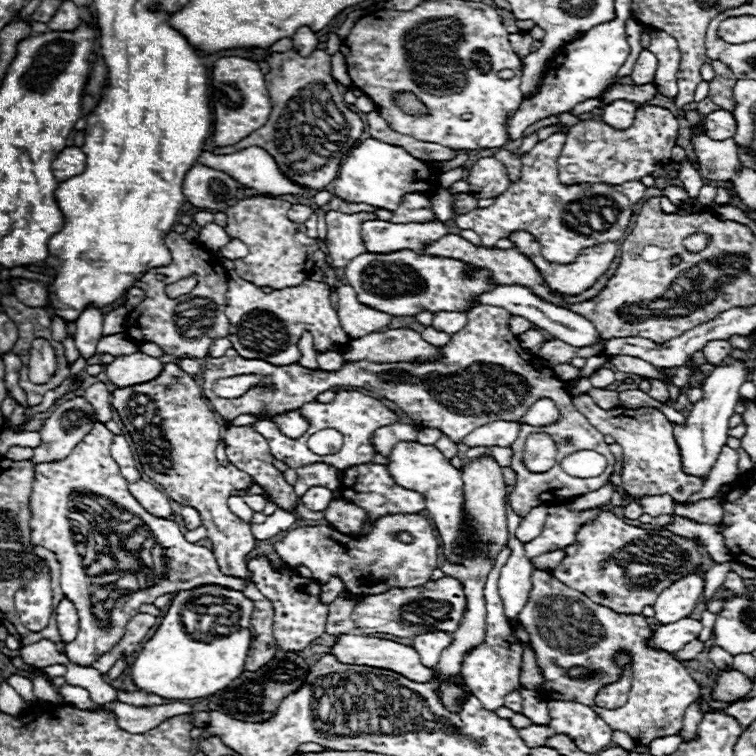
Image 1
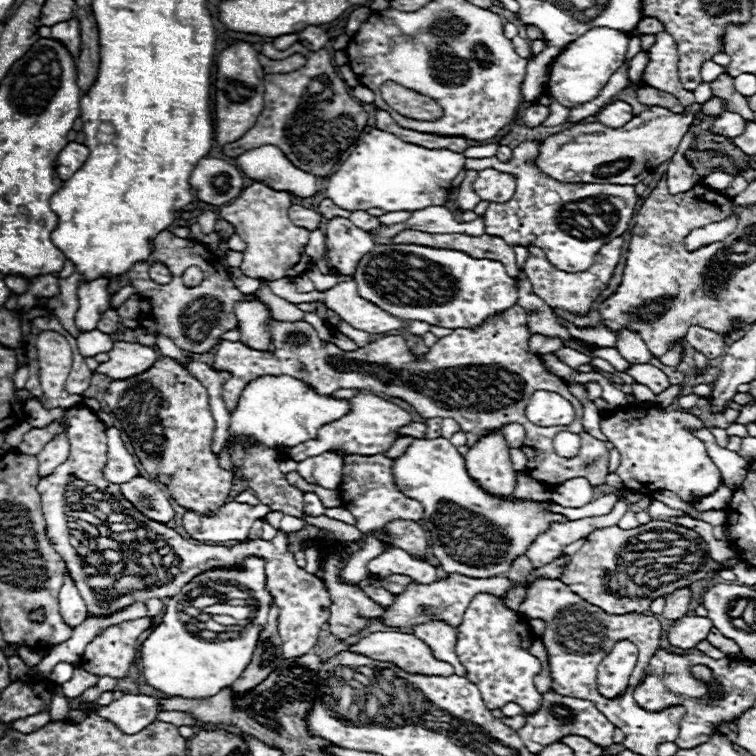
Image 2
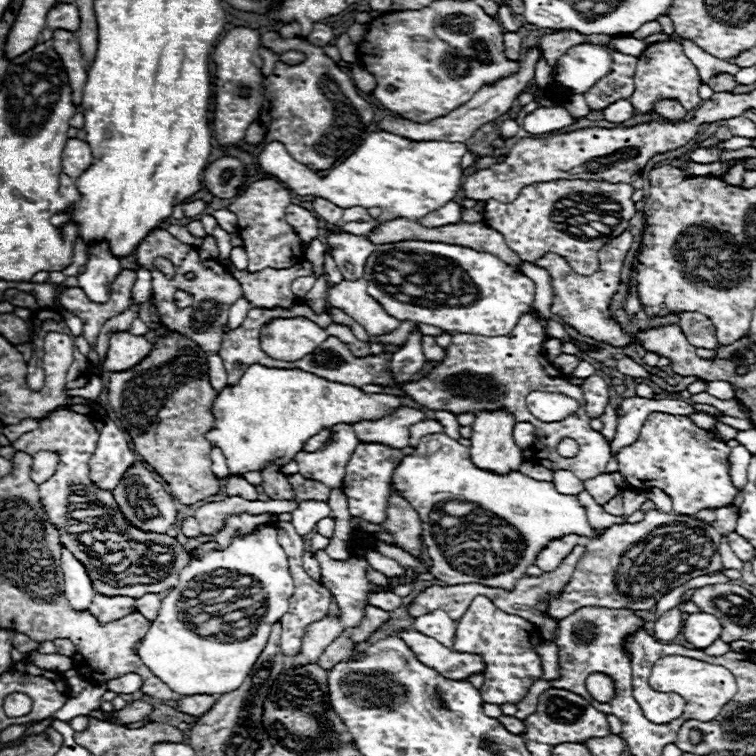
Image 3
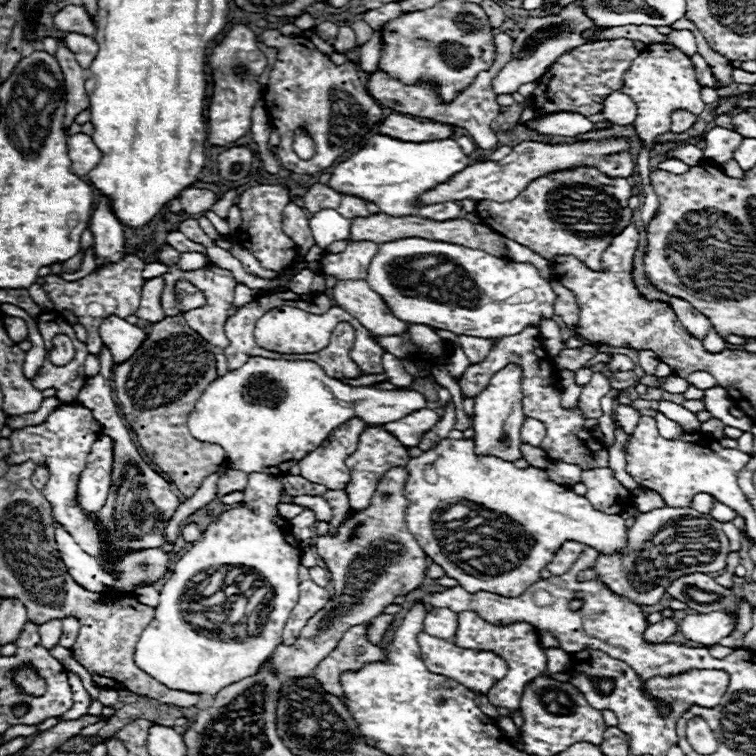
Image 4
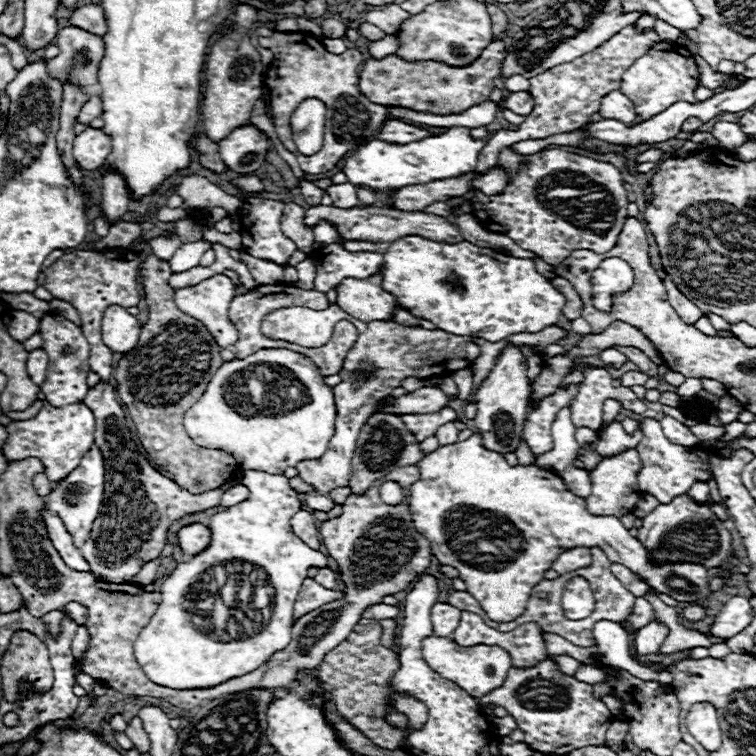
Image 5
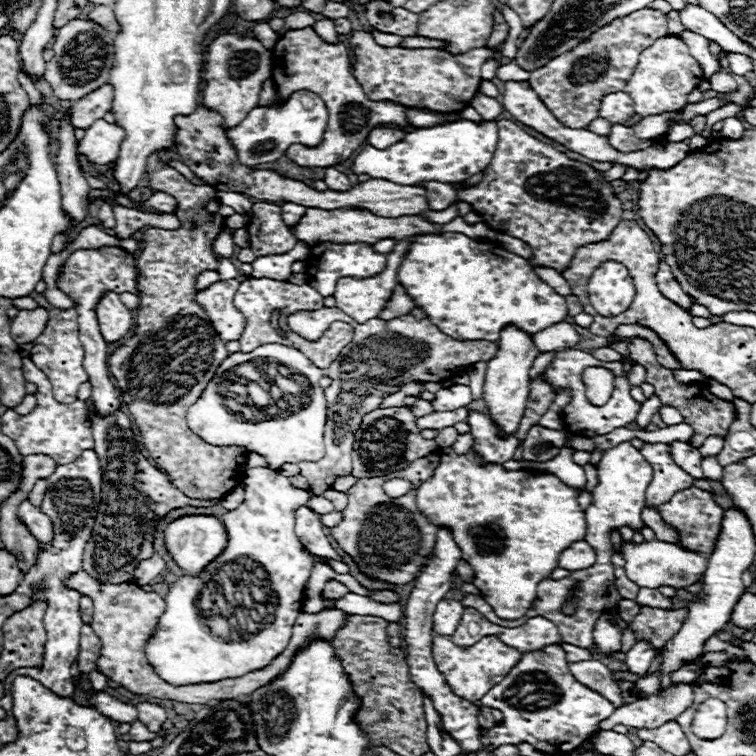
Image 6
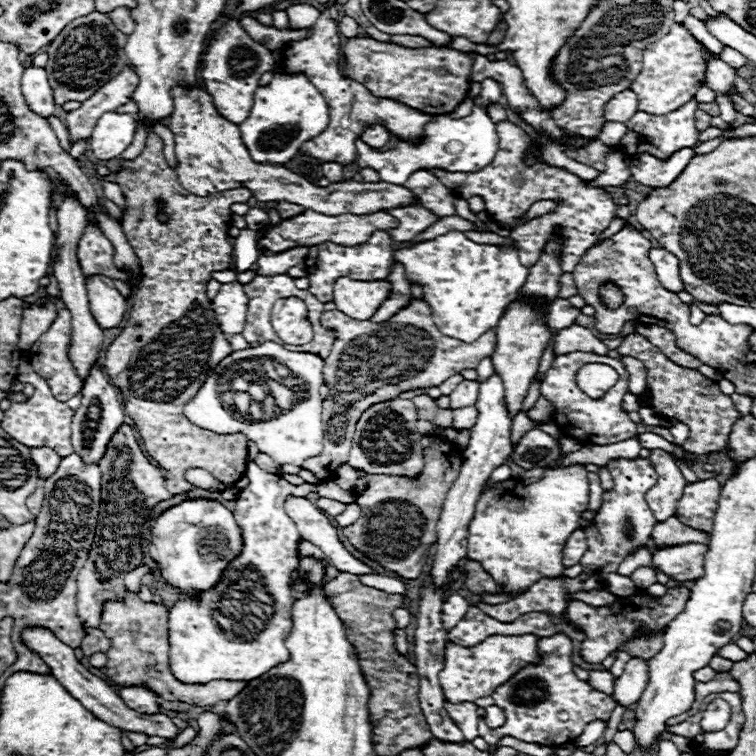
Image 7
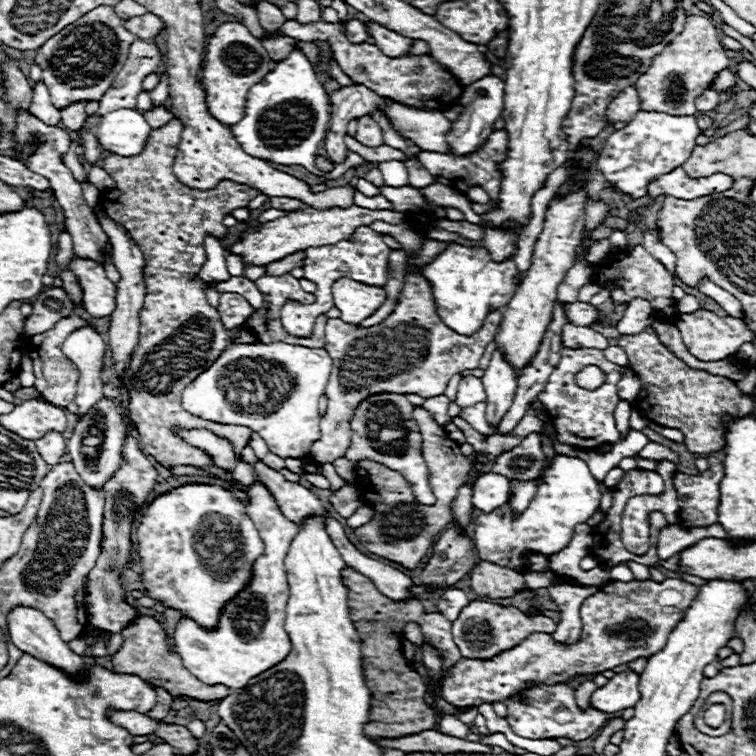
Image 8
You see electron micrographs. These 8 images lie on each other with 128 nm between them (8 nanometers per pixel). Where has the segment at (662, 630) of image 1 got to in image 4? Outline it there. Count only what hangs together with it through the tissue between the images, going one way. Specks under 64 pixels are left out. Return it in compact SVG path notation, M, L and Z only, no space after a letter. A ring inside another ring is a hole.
M708 612L708 614L688 614L680 622L680 632L694 642L704 646L714 646L724 636L734 632L734 618L726 612Z

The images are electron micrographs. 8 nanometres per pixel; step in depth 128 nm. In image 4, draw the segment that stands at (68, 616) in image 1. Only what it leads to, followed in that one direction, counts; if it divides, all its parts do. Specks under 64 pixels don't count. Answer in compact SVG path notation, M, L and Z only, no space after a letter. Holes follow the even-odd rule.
M56 522L56 542L58 542L58 550L62 554L62 562L66 564L70 576L84 586L86 590L98 590L98 592L106 592L114 586L114 580L110 574L106 574L100 564L86 554L76 542L74 538L66 532L66 528L62 528Z

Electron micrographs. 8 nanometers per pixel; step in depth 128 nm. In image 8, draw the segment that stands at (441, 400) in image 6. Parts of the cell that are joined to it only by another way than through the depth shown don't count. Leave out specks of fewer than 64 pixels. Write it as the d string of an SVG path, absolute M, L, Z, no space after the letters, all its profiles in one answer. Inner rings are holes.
M466 376L466 378L460 380L458 396L456 396L456 404L460 408L468 408L468 406L474 406L474 404L484 402L484 400L486 400L486 392L484 392L484 386L482 386L480 378Z

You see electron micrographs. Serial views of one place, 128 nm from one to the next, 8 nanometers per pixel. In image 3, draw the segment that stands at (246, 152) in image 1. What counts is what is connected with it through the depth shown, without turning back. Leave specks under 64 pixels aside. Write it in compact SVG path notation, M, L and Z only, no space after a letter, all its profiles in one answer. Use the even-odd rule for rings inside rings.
M372 132L362 146L350 156L346 158L340 166L332 168L328 172L328 176L318 178L314 170L298 164L280 142L270 142L264 146L264 150L258 154L258 164L266 174L272 174L276 178L280 178L292 192L306 196L320 196L326 198L330 202L334 202L340 208L350 208L350 206L364 206L364 208L382 208L384 214L388 214L390 218L422 218L424 214L428 214L430 210L436 210L438 206L444 206L446 202L454 200L456 192L460 190L460 180L462 180L462 166L460 160L466 152L466 144L460 142L414 142L390 132Z

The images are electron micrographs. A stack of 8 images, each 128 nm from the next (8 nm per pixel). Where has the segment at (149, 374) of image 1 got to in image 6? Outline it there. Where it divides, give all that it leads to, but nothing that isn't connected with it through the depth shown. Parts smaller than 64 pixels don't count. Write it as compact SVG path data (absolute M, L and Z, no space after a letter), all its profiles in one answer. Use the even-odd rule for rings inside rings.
M114 292L104 294L104 298L98 300L96 318L98 318L98 326L106 342L120 340L134 326L132 312L120 302L118 294Z

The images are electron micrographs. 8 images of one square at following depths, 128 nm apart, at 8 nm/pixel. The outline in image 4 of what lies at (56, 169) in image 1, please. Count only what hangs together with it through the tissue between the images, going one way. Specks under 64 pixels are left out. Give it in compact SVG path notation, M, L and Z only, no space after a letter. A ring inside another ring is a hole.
M86 134L68 136L68 156L72 162L72 172L78 176L86 176L102 160L98 146Z

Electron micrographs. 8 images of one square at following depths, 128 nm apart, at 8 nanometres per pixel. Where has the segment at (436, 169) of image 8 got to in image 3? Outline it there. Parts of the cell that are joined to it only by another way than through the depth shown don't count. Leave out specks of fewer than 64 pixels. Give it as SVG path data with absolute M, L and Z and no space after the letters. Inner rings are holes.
M552 180L552 182L538 182L538 184L530 184L526 186L518 198L510 204L500 204L496 200L486 200L486 206L484 206L484 224L498 230L504 238L506 238L506 244L522 258L522 260L528 260L528 262L534 262L538 258L542 258L544 254L548 252L554 252L554 254L560 254L568 260L568 264L572 266L574 272L582 274L582 276L590 276L598 270L600 262L598 262L598 252L600 248L610 242L614 236L622 234L626 228L628 228L628 220L634 216L634 202L630 200L634 188L626 182L618 182L618 184L612 184L612 182L590 182L590 180ZM600 206L610 206L612 208L616 206L616 210L600 210ZM556 208L564 208L564 214L570 212L570 214L586 214L586 212L596 212L600 216L600 236L596 238L588 238L588 236L572 236L568 232L562 232L558 230L558 212ZM606 222L606 224L604 224Z

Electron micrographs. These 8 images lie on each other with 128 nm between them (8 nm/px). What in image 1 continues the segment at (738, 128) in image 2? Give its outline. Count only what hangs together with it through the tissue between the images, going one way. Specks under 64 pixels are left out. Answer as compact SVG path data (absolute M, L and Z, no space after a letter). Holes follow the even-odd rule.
M716 110L702 120L702 130L708 138L728 140L736 134L736 120L728 110Z

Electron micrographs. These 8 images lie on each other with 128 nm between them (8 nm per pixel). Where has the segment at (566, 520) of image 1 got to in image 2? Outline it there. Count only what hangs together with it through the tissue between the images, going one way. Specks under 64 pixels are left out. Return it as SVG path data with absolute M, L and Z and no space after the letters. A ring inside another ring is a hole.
M620 500L614 510L606 516L592 516L592 518L582 518L582 520L572 520L566 524L554 522L546 532L542 532L530 546L526 556L530 558L534 568L542 568L550 562L554 562L562 550L576 542L578 538L582 538L584 534L590 534L592 530L600 528L600 526L610 526L610 524L618 524L618 520L630 510L630 502Z

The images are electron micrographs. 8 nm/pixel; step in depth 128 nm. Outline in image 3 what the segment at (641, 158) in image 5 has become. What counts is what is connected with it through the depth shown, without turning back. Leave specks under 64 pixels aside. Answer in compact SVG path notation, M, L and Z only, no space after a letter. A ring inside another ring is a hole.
M696 148L690 152L690 160L692 162L698 162L698 164L706 164L706 162L714 162L720 154L716 150L710 150L710 148Z

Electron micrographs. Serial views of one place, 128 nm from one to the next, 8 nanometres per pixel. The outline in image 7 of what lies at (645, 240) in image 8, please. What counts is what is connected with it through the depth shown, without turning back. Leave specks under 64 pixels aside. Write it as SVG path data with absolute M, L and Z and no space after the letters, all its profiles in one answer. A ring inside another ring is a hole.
M650 248L650 260L656 266L656 274L658 280L662 282L664 288L672 290L672 292L680 292L684 290L680 274L678 274L678 258L674 254L670 254L664 248Z

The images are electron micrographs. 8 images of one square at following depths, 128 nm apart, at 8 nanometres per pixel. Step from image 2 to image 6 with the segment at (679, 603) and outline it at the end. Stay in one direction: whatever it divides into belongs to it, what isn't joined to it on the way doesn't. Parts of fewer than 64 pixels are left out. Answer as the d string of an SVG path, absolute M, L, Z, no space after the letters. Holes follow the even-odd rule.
M636 642L636 644L630 648L630 652L626 654L624 662L626 662L630 674L636 674L636 676L644 678L644 676L648 676L650 662L654 660L654 656L656 656L656 650L652 650L650 644L646 644L646 642Z

